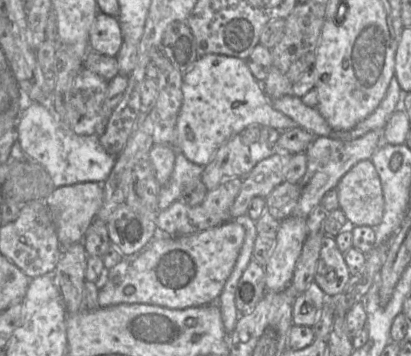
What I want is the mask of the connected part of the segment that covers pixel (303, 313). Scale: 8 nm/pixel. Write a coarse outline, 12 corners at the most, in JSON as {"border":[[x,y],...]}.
{"border":[[312,282],[293,302],[293,324],[312,327],[326,303]]}

